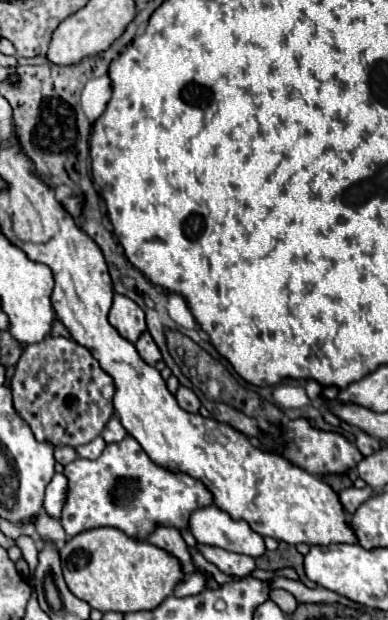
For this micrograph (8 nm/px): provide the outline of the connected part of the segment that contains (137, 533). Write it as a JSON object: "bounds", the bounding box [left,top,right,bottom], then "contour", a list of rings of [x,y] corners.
{"bounds":[60,436,214,542],"contour":[[[132,436],[108,444],[96,460],[76,458],[64,466],[64,476],[68,480],[68,494],[60,520],[68,536],[98,526],[114,526],[124,530],[132,540],[146,542],[146,538],[160,526],[190,530],[190,516],[198,508],[214,504],[212,492],[200,480],[186,472],[158,466]]]}

